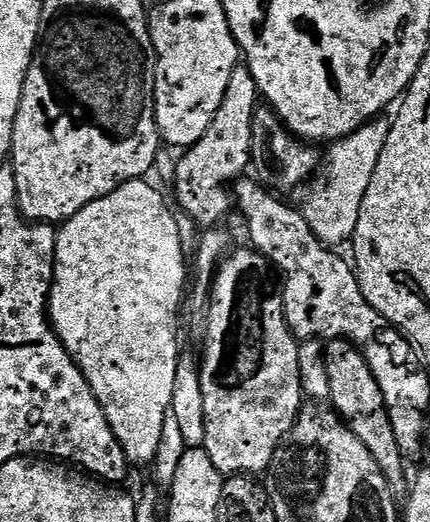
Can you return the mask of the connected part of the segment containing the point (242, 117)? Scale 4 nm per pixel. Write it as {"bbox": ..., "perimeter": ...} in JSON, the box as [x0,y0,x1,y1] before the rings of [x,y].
{"bbox":[174,66,260,228],"perimeter":[[[239,66],[232,70],[232,78],[228,82],[228,90],[220,110],[216,110],[213,122],[208,126],[204,138],[196,142],[191,148],[181,153],[182,161],[174,172],[174,192],[178,195],[178,204],[198,224],[210,228],[218,224],[232,208],[232,185],[243,175],[245,168],[251,167],[250,147],[252,146],[252,118],[255,108],[259,107],[260,93],[256,82],[252,78],[249,68]]]}

